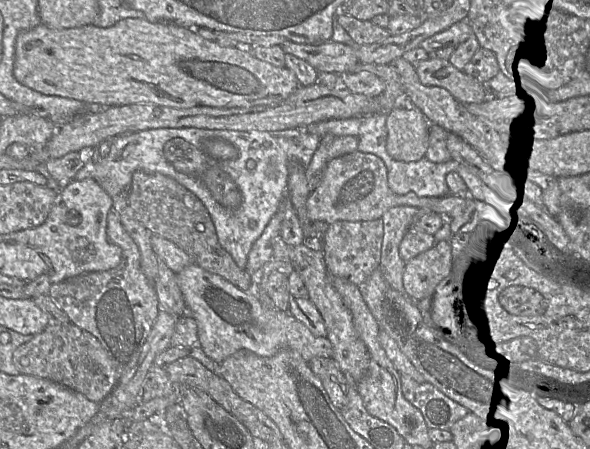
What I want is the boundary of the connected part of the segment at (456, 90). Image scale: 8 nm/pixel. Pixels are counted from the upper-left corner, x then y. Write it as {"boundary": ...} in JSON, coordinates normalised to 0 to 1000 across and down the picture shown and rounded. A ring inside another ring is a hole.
{"boundary":[[[725,129],[703,143],[703,151],[717,189],[753,196],[785,234],[817,229],[827,220],[820,187],[776,156],[761,134]]]}

